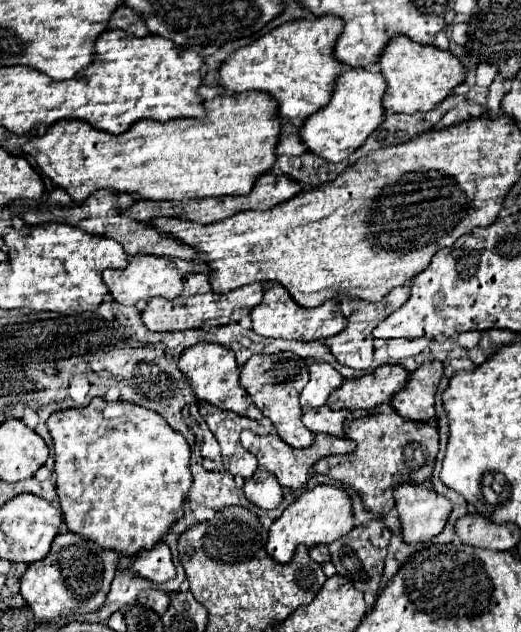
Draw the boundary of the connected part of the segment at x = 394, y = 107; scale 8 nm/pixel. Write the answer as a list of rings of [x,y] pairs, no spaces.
[[[405,35],[389,41],[379,59],[379,65],[383,77],[387,79],[387,93],[383,99],[387,113],[411,115],[419,111],[431,111],[443,99],[447,99],[451,91],[467,77],[467,69],[451,51],[441,51],[433,45],[419,45],[415,41],[409,41]]]

